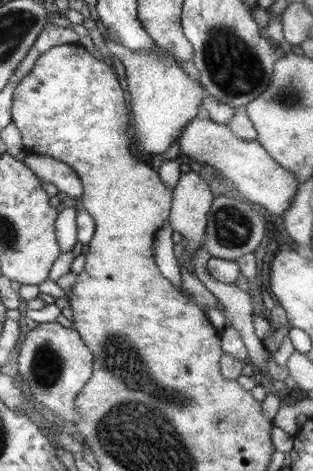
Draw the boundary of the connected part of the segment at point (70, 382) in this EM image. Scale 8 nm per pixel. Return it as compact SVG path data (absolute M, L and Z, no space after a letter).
M55 321L50 323L39 323L36 328L30 330L27 334L19 351L17 352L17 371L23 384L27 384L27 397L35 402L35 407L41 412L49 415L54 421L69 422L71 426L75 425L77 420L77 411L73 400L77 392L85 386L92 372L93 356L89 349L83 344L79 334L74 329L63 328Z

